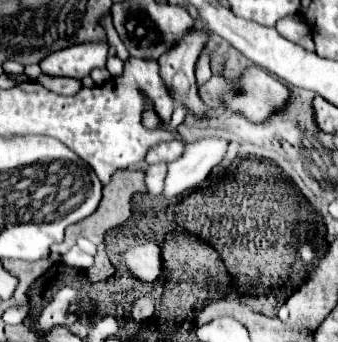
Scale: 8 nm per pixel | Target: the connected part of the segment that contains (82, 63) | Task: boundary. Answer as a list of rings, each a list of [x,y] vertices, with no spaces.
[[[79,44],[53,52],[41,60],[41,72],[47,76],[73,76],[85,78],[93,68],[105,68],[107,44]]]

